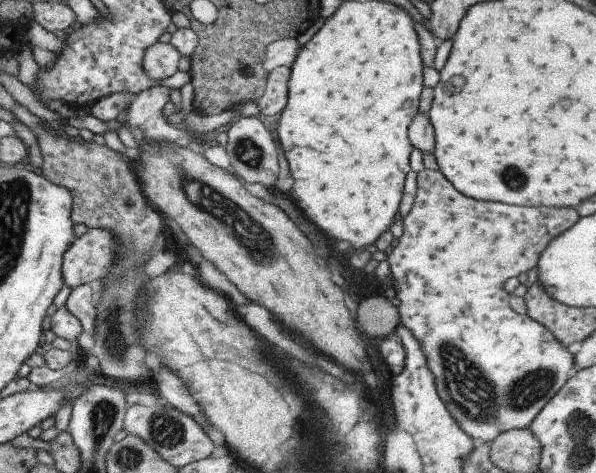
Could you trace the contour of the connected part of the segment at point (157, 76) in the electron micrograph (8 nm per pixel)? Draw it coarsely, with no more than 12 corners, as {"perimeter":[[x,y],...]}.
{"perimeter":[[158,41],[142,67],[161,83],[185,69],[178,47]]}

